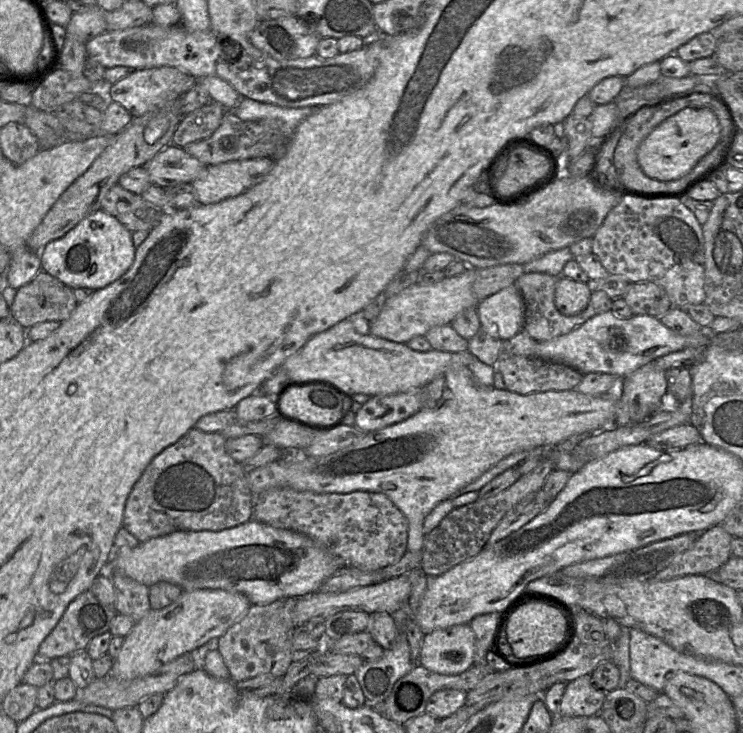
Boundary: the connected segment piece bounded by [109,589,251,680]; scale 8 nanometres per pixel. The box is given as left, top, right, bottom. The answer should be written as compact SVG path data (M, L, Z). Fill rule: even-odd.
M220 589L182 591L172 604L160 610L150 609L125 636L110 675L120 679L135 679L155 672L177 657L192 653L210 640L218 640L248 612L251 603L240 593Z

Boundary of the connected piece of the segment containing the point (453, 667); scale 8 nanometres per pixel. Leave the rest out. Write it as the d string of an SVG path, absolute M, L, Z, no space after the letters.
M469 624L437 629L425 634L419 665L431 672L456 675L475 663L475 635Z

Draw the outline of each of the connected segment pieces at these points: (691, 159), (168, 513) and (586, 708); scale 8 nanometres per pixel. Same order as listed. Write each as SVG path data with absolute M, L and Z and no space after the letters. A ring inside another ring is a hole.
M685 108L659 124L640 144L637 160L642 171L659 181L676 180L687 173L718 143L722 125L709 108Z
M190 429L174 444L166 447L147 466L133 486L125 504L123 527L142 543L175 531L220 531L253 518L254 495L242 464L226 451L226 438L220 432Z
M590 674L566 683L566 689L559 706L558 716L589 717L598 715L606 692L597 688Z

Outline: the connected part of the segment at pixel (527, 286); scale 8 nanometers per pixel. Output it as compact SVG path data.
M524 273L514 283L521 294L524 304L523 330L536 342L548 341L568 334L583 325L590 318L612 309L613 300L602 290L594 288L587 308L575 316L561 314L555 306L554 294L558 277L544 273Z

